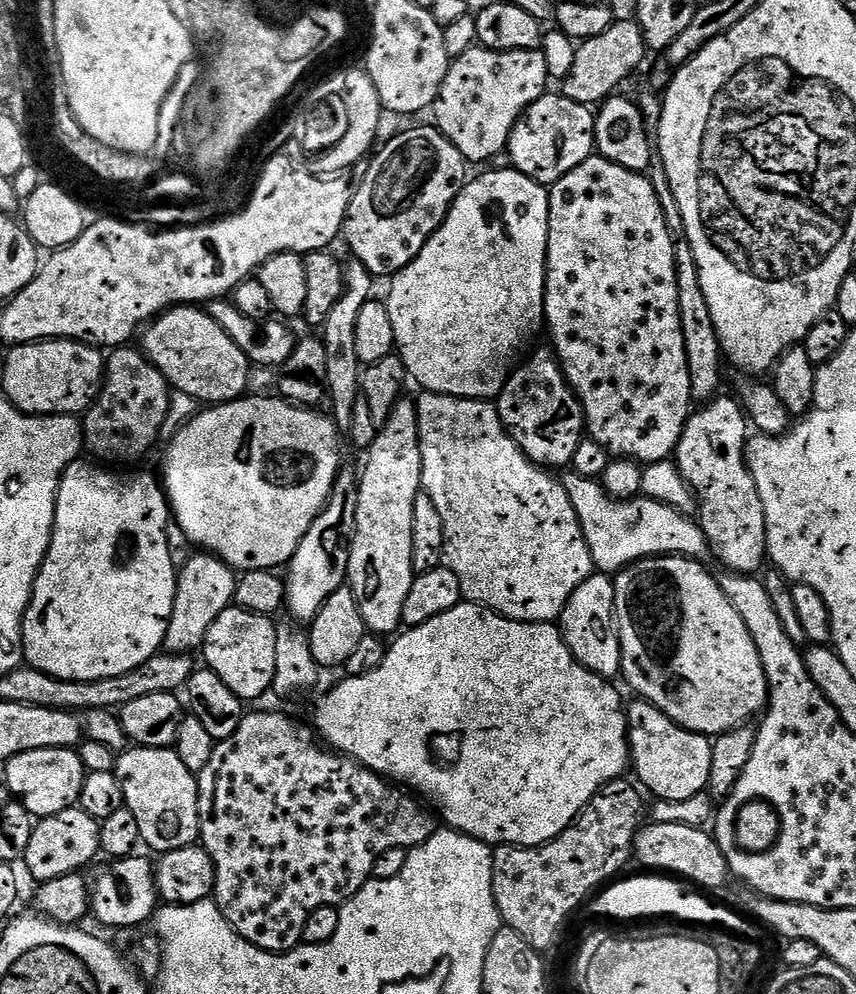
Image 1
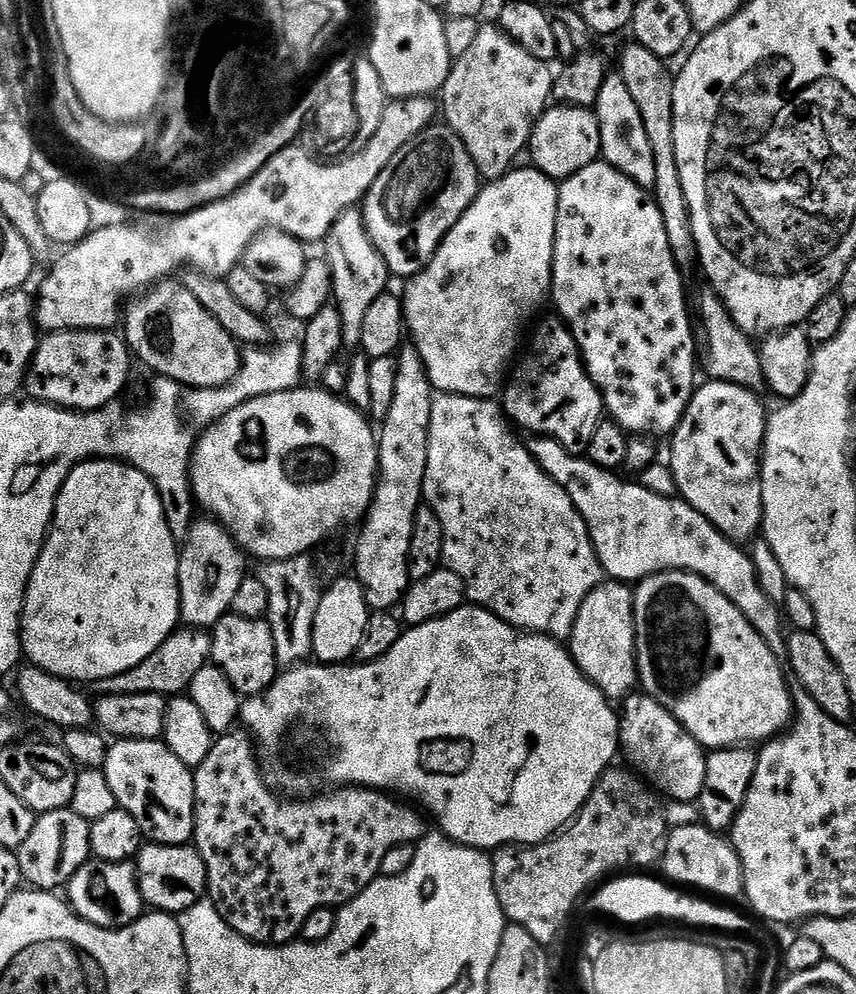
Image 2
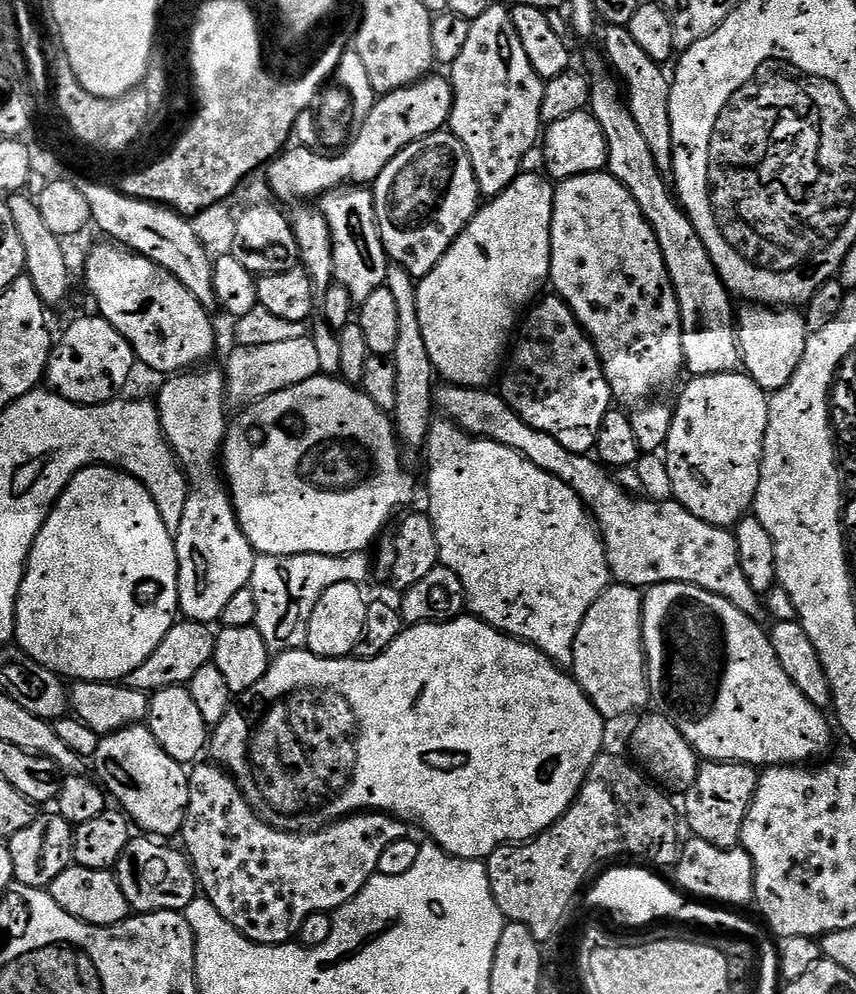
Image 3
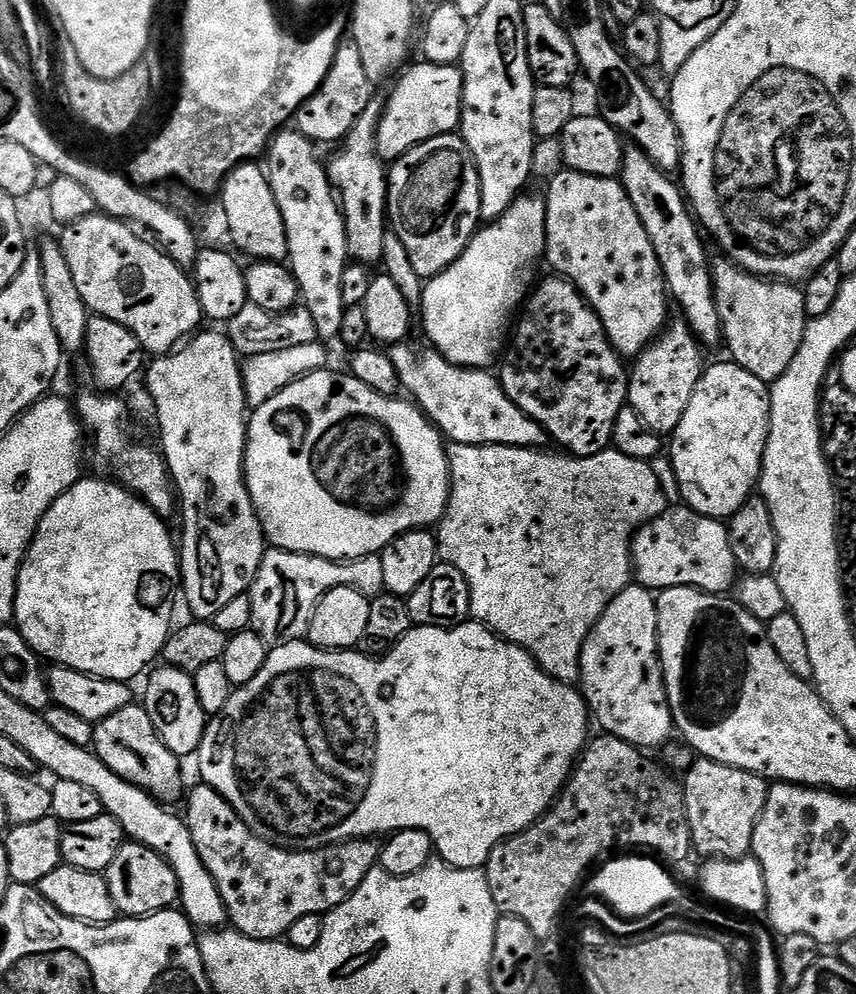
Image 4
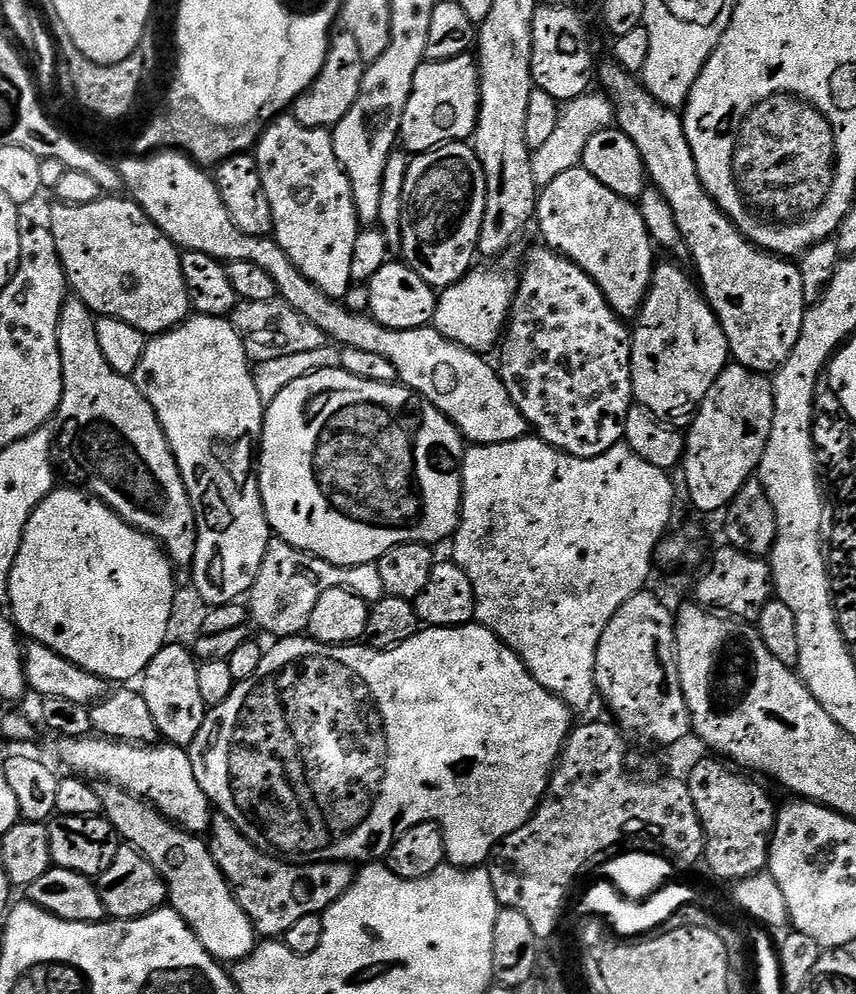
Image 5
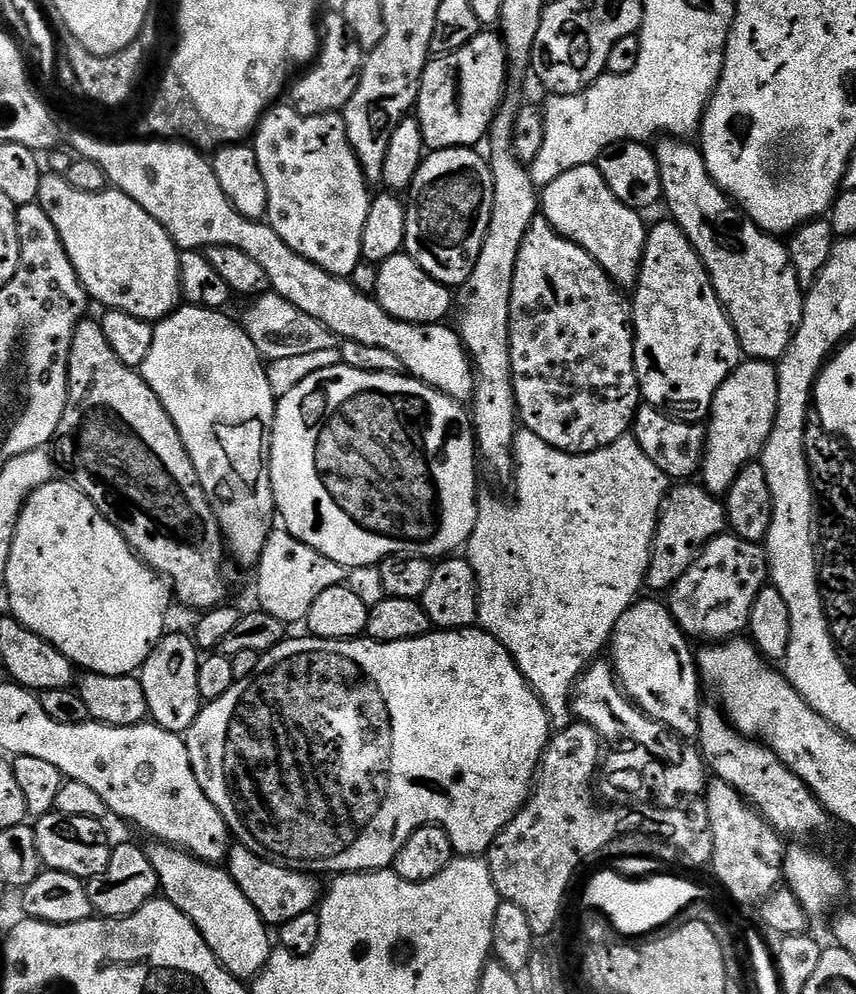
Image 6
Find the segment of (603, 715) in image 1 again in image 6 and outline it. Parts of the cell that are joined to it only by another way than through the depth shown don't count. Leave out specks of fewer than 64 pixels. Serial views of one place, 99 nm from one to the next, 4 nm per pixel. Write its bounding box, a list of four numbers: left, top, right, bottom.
[186,626,549,874]

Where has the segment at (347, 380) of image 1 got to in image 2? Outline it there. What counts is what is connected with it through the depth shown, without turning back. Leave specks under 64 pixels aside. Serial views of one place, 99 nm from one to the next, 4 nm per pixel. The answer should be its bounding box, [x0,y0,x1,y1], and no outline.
[322,207,390,345]

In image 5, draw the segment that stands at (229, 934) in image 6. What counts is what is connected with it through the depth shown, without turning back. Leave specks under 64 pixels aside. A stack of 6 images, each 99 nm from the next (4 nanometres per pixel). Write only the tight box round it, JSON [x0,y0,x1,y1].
[95,782,258,960]

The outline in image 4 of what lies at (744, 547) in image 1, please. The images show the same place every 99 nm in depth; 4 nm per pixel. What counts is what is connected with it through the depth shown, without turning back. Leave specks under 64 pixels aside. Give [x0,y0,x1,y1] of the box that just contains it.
[670,362,772,521]

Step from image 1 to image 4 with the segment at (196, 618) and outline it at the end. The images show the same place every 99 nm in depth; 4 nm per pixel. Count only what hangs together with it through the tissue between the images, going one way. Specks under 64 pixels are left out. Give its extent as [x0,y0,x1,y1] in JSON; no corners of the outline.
[146,331,266,622]

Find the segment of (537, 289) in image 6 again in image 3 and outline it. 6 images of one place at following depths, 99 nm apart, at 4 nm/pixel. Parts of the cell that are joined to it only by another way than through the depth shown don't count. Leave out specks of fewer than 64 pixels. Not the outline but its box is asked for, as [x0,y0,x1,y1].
[498,294,614,454]

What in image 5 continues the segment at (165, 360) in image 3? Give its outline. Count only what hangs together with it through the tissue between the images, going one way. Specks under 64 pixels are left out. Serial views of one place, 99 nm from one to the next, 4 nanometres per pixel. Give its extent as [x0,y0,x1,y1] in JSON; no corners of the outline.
[50,194,190,338]

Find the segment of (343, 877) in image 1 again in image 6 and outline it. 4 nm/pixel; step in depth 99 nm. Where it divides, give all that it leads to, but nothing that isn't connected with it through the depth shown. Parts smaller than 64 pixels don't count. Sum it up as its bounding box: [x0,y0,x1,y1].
[226,843,322,926]

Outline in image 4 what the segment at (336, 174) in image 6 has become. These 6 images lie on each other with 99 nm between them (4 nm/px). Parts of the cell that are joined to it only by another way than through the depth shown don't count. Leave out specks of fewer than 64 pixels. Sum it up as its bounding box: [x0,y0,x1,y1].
[266,130,350,342]

